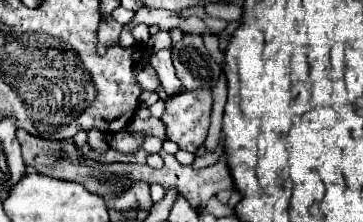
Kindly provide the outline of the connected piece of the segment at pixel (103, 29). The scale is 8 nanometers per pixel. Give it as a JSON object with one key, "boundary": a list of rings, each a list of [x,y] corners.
{"boundary":[[[103,17],[101,27],[99,27],[99,53],[105,53],[105,49],[113,43],[119,41],[119,33],[121,33],[123,25],[119,25],[113,17]]]}

